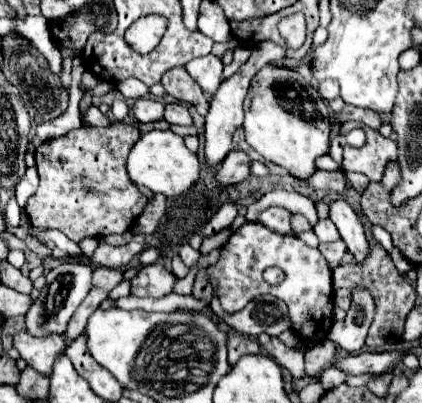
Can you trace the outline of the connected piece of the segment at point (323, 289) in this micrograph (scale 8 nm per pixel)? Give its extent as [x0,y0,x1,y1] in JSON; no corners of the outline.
[206,222,332,342]

